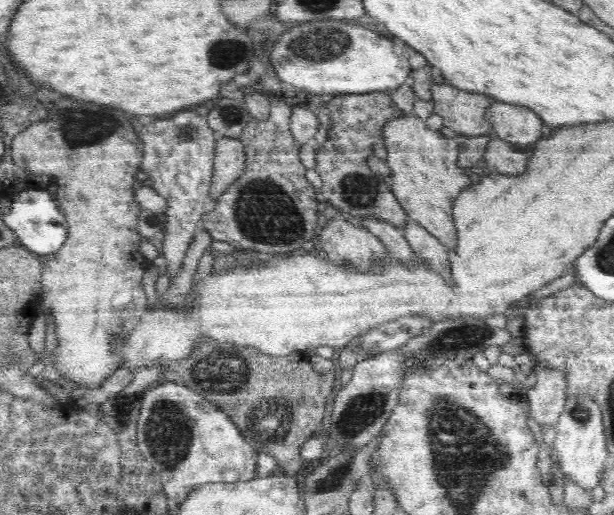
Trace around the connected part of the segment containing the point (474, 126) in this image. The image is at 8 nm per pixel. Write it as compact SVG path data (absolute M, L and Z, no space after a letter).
M433 83L431 93L434 113L443 118L445 127L469 137L492 134L486 118L486 110L493 102L490 96L469 93L449 83Z

